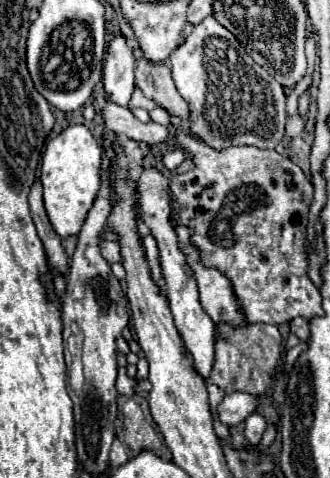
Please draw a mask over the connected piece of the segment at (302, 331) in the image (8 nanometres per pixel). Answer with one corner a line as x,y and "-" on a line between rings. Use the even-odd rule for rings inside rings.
296,317
290,321
290,331
300,337
300,341
306,341
310,337
310,331
308,331
308,319
304,317

